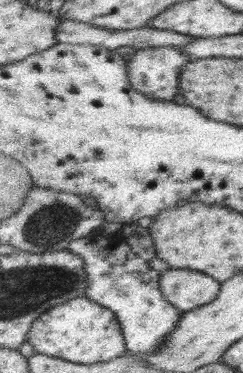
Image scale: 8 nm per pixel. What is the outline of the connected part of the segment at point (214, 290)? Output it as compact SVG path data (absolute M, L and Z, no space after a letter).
M169 268L162 272L162 290L179 310L188 312L218 298L222 282L200 271Z

